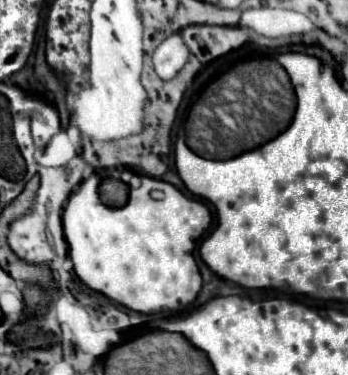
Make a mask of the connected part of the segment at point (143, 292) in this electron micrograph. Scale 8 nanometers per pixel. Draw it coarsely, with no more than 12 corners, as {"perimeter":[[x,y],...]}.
{"perimeter":[[148,175],[84,179],[62,213],[92,291],[138,313],[202,287],[208,207]]}

